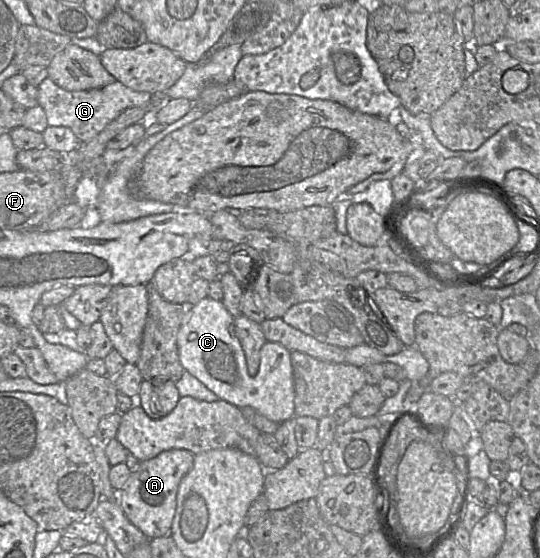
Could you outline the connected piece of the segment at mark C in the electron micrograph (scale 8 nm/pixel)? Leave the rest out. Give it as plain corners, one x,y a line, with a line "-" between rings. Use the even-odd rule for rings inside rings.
206,297
193,306
184,318
178,336
178,353
185,371
202,382
219,399
238,408
251,407
276,423
283,423
295,416
294,412
294,380
290,351
275,342
266,342
260,350
260,362
257,373
250,373
245,354
239,340
234,334
234,317
228,312
220,300

